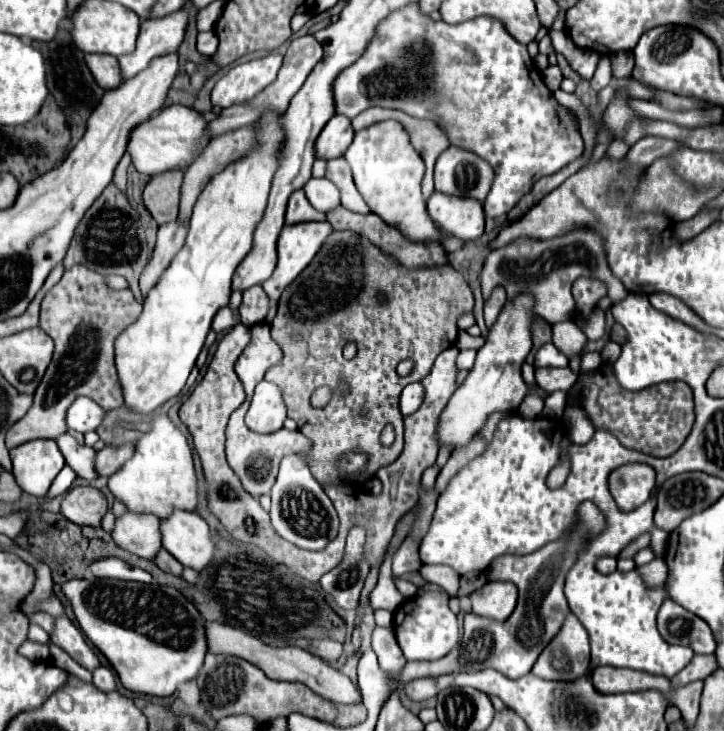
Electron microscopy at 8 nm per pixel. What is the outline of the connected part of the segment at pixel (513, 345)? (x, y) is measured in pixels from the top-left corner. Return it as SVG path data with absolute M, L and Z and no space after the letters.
M518 296L514 302L506 304L492 326L486 344L478 350L476 362L468 372L466 380L456 388L456 394L448 400L444 414L438 418L438 446L448 446L452 452L464 448L470 438L486 424L488 416L494 412L516 410L524 396L530 392L528 384L522 380L520 368L524 358L532 348L530 322L532 322L532 296Z

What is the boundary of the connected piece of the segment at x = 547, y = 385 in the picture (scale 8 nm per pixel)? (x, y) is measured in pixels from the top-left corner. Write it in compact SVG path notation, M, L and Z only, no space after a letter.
M538 368L536 370L536 382L546 394L552 394L556 390L568 392L574 386L576 378L578 376L570 368Z

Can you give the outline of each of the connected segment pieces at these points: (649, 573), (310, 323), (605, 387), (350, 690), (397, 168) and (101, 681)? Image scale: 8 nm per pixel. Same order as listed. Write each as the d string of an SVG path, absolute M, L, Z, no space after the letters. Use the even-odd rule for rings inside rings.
M656 558L650 564L646 564L642 568L636 568L636 572L640 574L640 578L644 580L646 588L649 589L660 588L666 582L666 576L668 576L668 568L666 568L662 558Z
M332 232L330 238L326 238L326 242L324 242L322 248L318 250L318 254L316 254L314 260L310 262L310 266L306 266L306 270L302 270L302 274L282 292L282 298L280 298L280 302L278 302L278 314L276 314L276 318L274 318L272 324L270 324L270 334L272 334L272 340L282 348L282 354L284 354L284 356L282 356L282 360L280 360L278 364L274 364L274 366L266 372L266 380L268 380L268 382L274 382L274 384L278 384L278 386L282 388L284 402L286 402L286 406L288 406L288 418L292 418L292 420L298 424L298 430L312 440L312 450L310 451L310 456L308 456L308 466L310 466L310 472L314 474L314 478L316 478L322 486L328 486L328 484L348 486L348 484L354 482L354 478L350 478L350 474L342 474L342 470L338 470L338 458L342 458L342 454L354 454L354 448L356 448L356 450L362 450L362 454L366 454L366 458L368 458L368 462L366 462L366 474L370 474L370 476L374 476L378 468L388 466L390 462L394 462L394 460L400 456L402 446L404 446L404 440L402 440L402 432L404 432L404 428L402 428L402 418L404 418L404 416L400 414L400 408L398 408L400 392L404 390L406 384L410 384L410 382L420 382L420 380L432 370L432 364L434 364L436 356L438 356L442 350L454 346L456 336L458 336L458 326L456 326L456 324L458 324L458 316L462 316L462 314L466 314L466 312L472 312L472 308L474 308L474 296L472 296L470 286L466 284L466 280L462 278L462 274L458 274L450 264L446 264L446 266L422 268L422 270L406 270L404 266L400 266L400 262L396 262L396 260L392 260L388 254L380 252L368 238L362 238L360 234L354 234L354 232ZM378 292L388 294L388 296L390 296L390 302L388 302L388 304L380 304L380 302L376 300L376 294L378 294ZM350 340L354 340L354 342L358 344L358 354L356 354L354 360L344 360L342 348L344 348L344 344L350 342ZM402 360L412 360L412 362L414 362L412 372L410 372L408 376L404 376L404 378L400 378L400 376L396 374L396 366L398 366ZM342 382L346 382L348 392L340 392L340 384L342 384ZM318 386L330 386L330 388L332 388L332 400L330 400L330 404L328 404L326 408L312 408L312 406L310 406L310 396L312 396L312 392L314 392ZM388 422L390 422L390 424L394 426L394 430L396 430L396 440L394 440L392 446L386 448L386 446L380 444L380 432L384 430L384 426L386 426Z
M606 362L590 374L580 374L574 388L580 388L578 406L595 428L610 430L622 446L656 458L674 454L684 444L694 424L692 390L684 382L663 382L639 392L628 392L618 386L612 364Z
M206 622L206 642L208 642L208 652L212 654L230 654L248 660L250 664L262 668L262 672L272 678L272 680L288 680L288 682L302 682L306 684L312 692L320 694L322 698L336 702L336 704L356 704L362 702L360 692L356 684L342 672L334 670L328 662L324 662L318 656L312 656L310 652L294 646L286 648L274 648L264 644L252 634L246 634L244 630L238 630L234 626L226 626L224 622Z
M396 120L376 122L356 132L354 142L346 150L344 158L348 160L354 172L356 188L362 194L364 202L370 206L372 214L378 214L384 222L388 222L388 226L398 226L398 230L402 230L406 238L412 238L412 242L448 238L448 234L442 232L428 216L426 200L420 192L420 184L424 178L424 162L410 144L406 130L402 130Z
M100 666L100 668L96 668L92 674L94 674L94 680L92 680L92 682L94 682L94 686L96 686L100 692L112 692L112 690L116 690L116 678L114 678L112 670Z

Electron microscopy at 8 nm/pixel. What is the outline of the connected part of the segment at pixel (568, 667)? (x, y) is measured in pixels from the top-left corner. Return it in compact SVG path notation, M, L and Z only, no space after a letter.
M572 612L534 664L534 674L546 680L576 680L588 672L590 644L586 630L576 624Z

